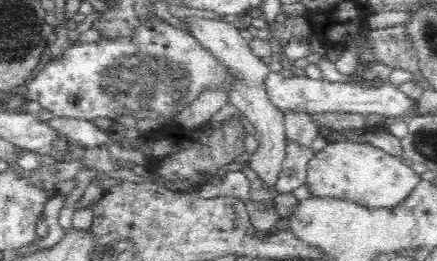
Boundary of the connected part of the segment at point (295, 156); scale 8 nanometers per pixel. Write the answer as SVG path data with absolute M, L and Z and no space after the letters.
M287 141L286 157L280 175L274 185L274 193L284 195L307 183L308 163L312 159L312 151L301 151L291 141Z

